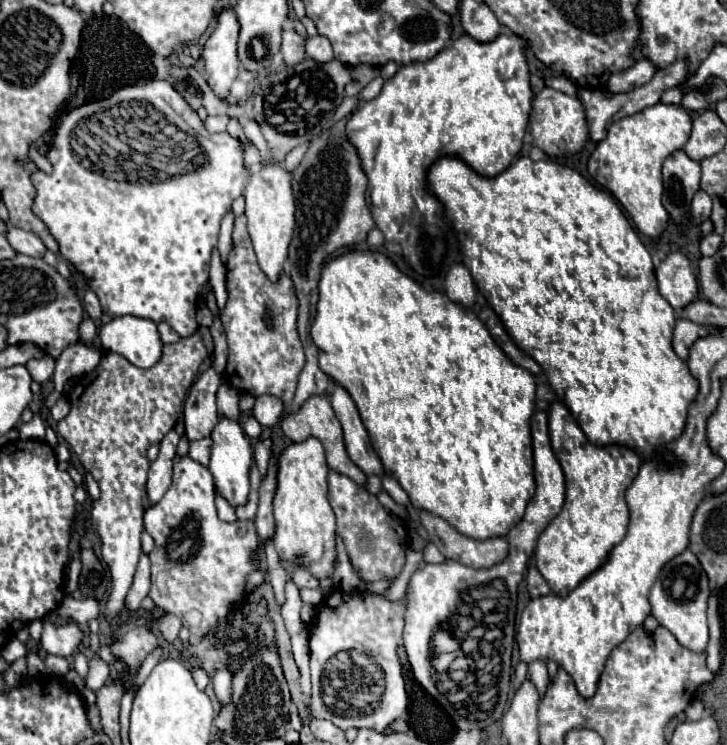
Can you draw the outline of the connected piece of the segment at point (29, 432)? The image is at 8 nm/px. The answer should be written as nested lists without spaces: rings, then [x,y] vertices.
[[[34,416],[28,424],[22,424],[20,426],[20,438],[22,440],[44,440],[44,424],[42,424],[42,418],[40,416]]]

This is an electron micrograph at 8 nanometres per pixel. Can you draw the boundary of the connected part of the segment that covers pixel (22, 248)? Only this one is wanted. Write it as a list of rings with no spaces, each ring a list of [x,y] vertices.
[[[8,226],[8,228],[6,228],[6,238],[10,240],[10,246],[12,246],[18,254],[42,258],[42,256],[46,254],[46,250],[48,250],[48,248],[42,244],[42,240],[38,240],[38,236],[34,236],[34,232],[26,232],[26,230],[22,230],[22,228]]]

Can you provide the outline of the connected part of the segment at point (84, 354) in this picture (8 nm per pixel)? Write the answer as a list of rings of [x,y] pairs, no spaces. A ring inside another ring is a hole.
[[[76,342],[76,344],[70,344],[62,350],[60,358],[56,360],[56,370],[54,370],[54,392],[48,396],[46,400],[46,406],[50,408],[62,394],[62,386],[66,384],[68,378],[72,376],[82,376],[82,374],[88,374],[92,372],[98,362],[100,362],[100,356],[102,352],[98,350],[92,350],[88,346],[84,346],[82,342]]]

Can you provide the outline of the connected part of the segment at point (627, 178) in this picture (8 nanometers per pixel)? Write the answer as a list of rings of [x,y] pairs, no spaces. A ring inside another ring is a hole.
[[[658,102],[638,114],[626,116],[608,128],[604,140],[588,160],[588,174],[624,206],[636,228],[646,236],[660,236],[668,224],[668,212],[662,206],[662,162],[674,150],[684,148],[692,128],[688,110],[680,104]]]

